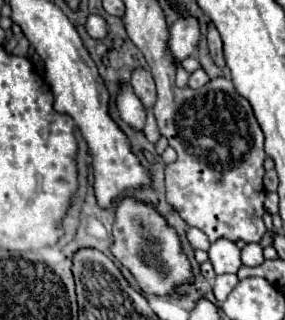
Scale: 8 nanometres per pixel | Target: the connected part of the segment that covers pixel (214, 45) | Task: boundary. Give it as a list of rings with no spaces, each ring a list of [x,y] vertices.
[[[208,23],[208,49],[210,49],[210,55],[214,59],[214,63],[218,67],[224,67],[224,53],[222,53],[222,37],[218,33],[218,29],[214,27],[214,23]]]

